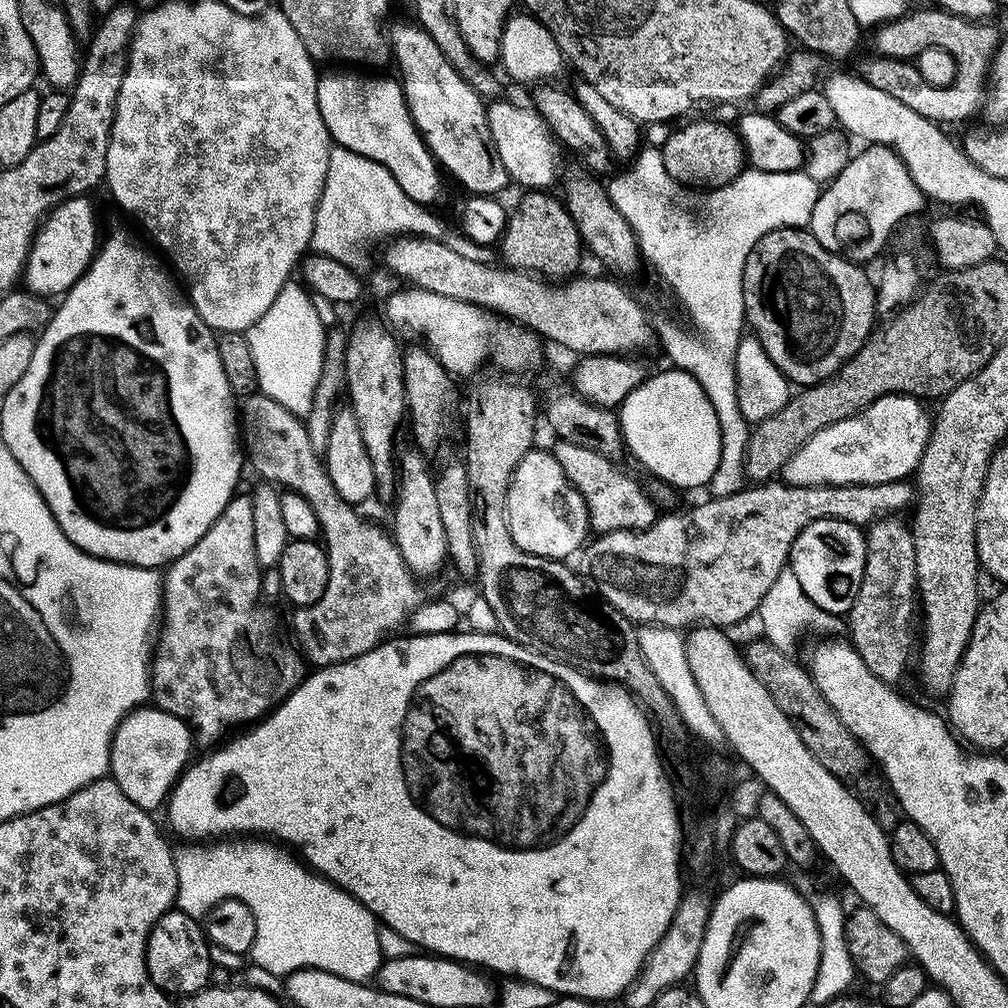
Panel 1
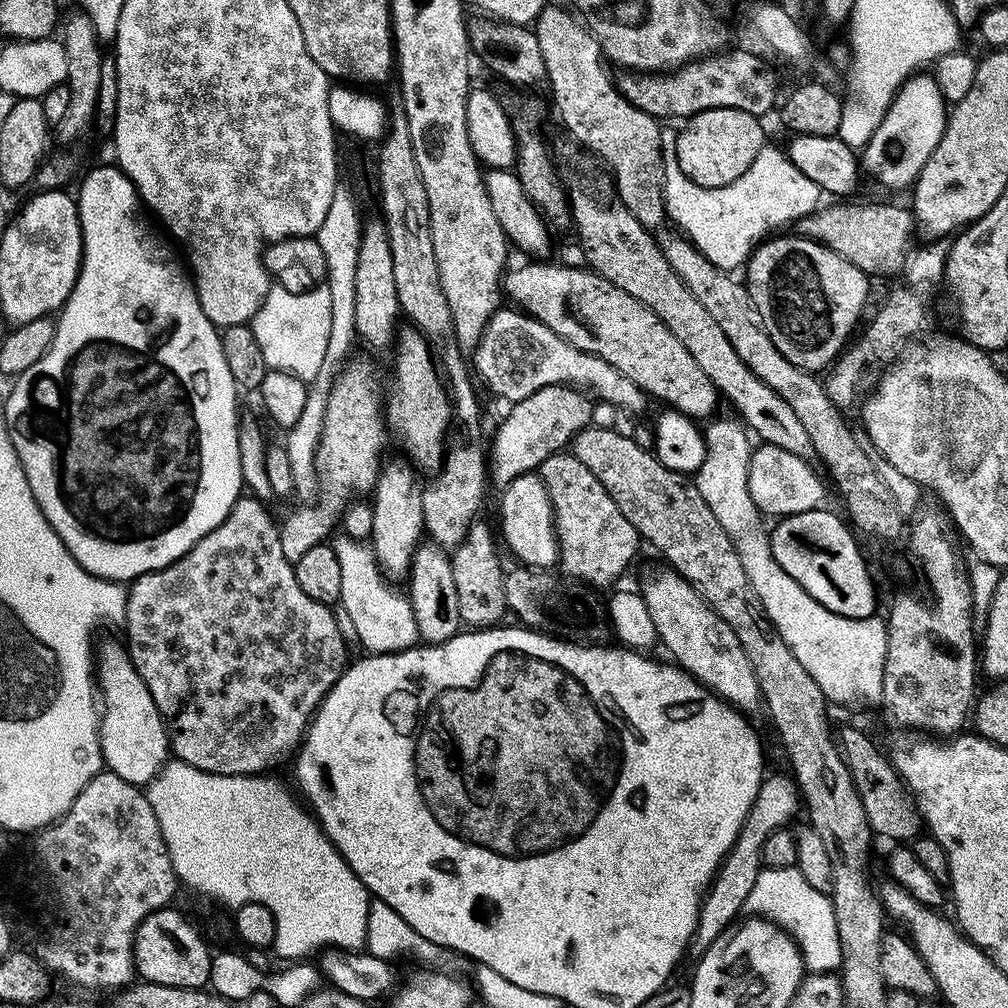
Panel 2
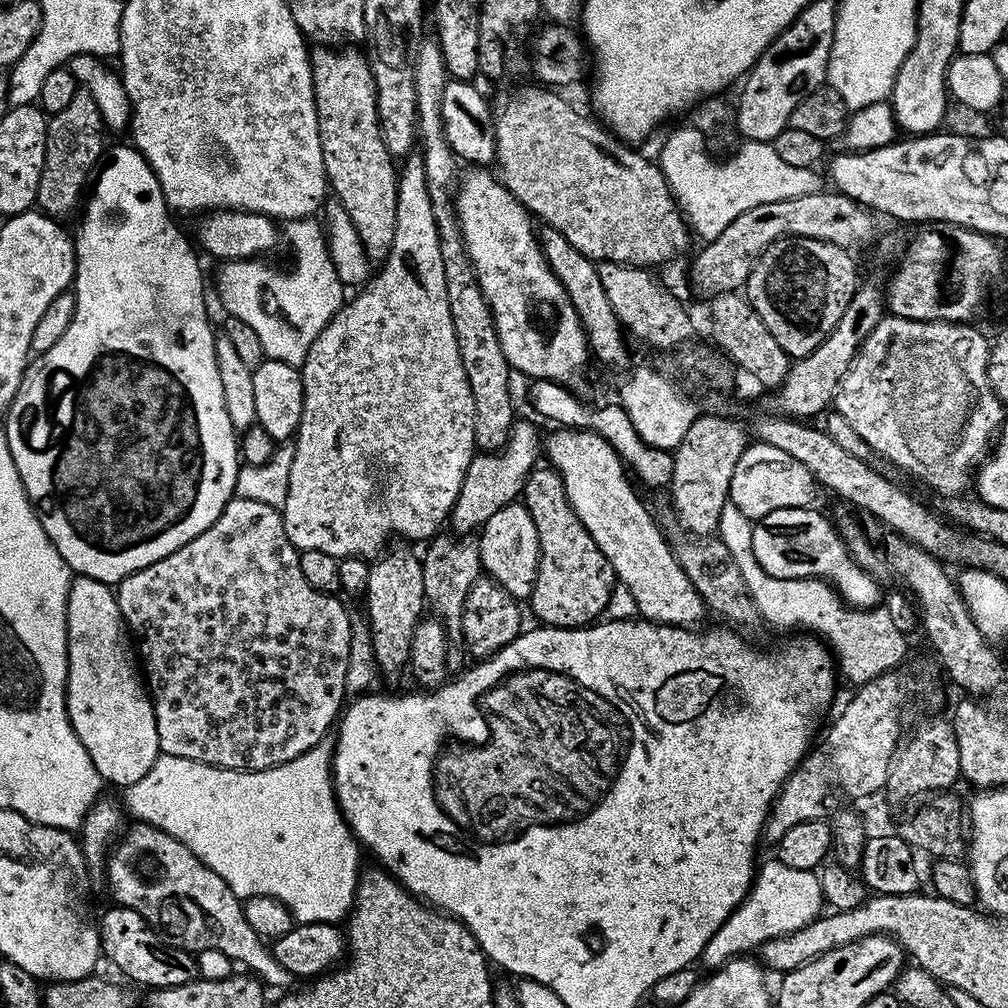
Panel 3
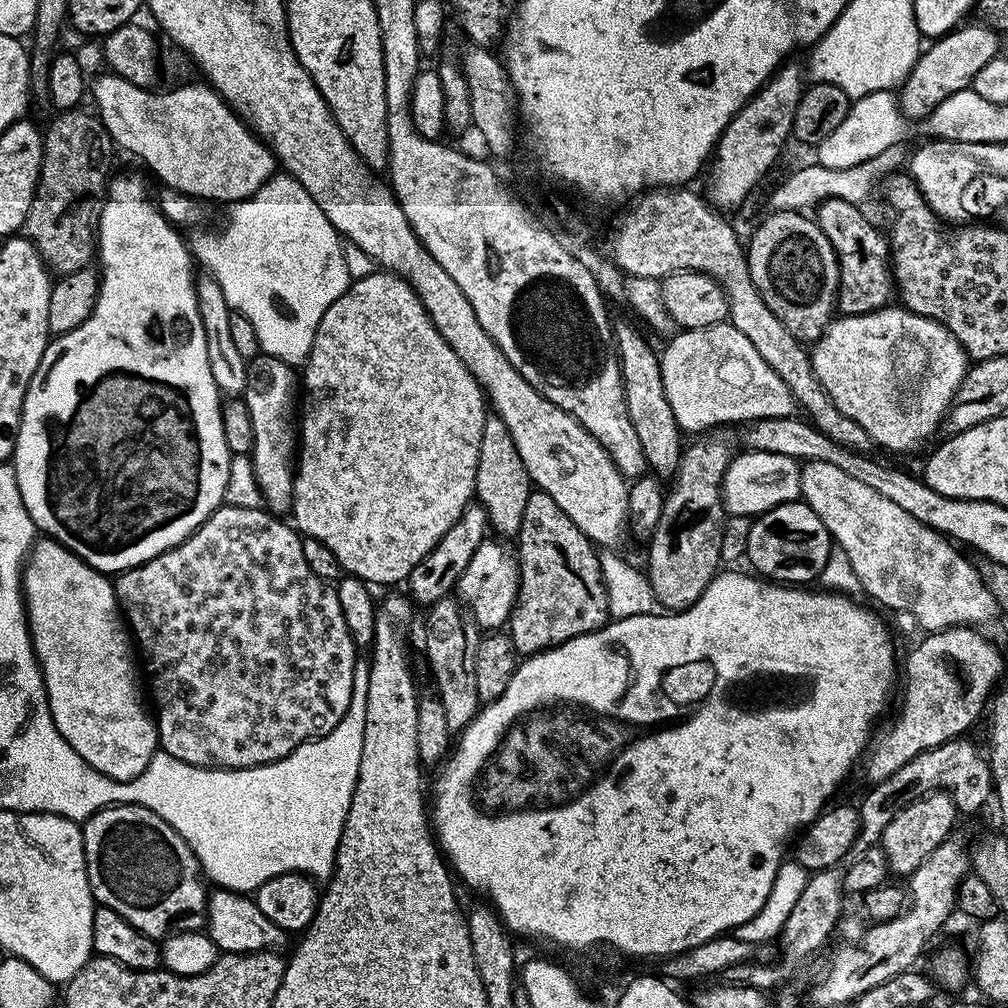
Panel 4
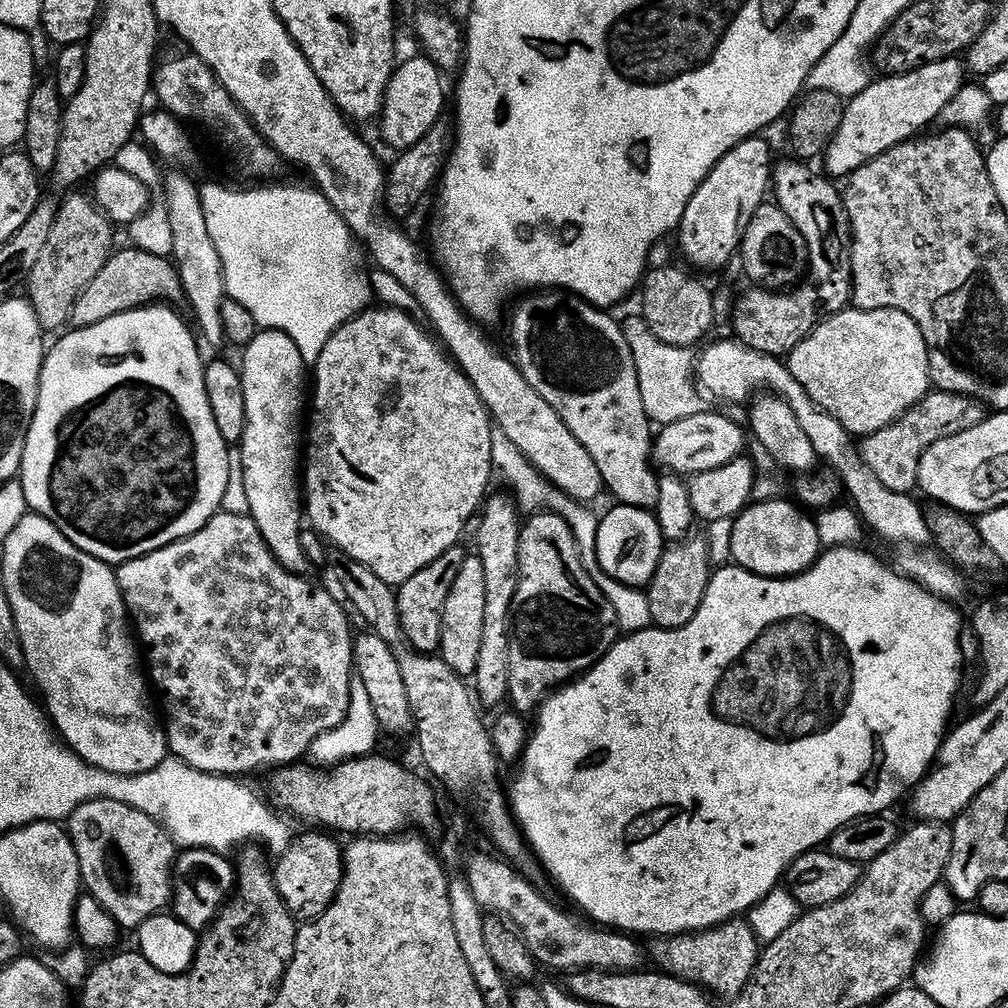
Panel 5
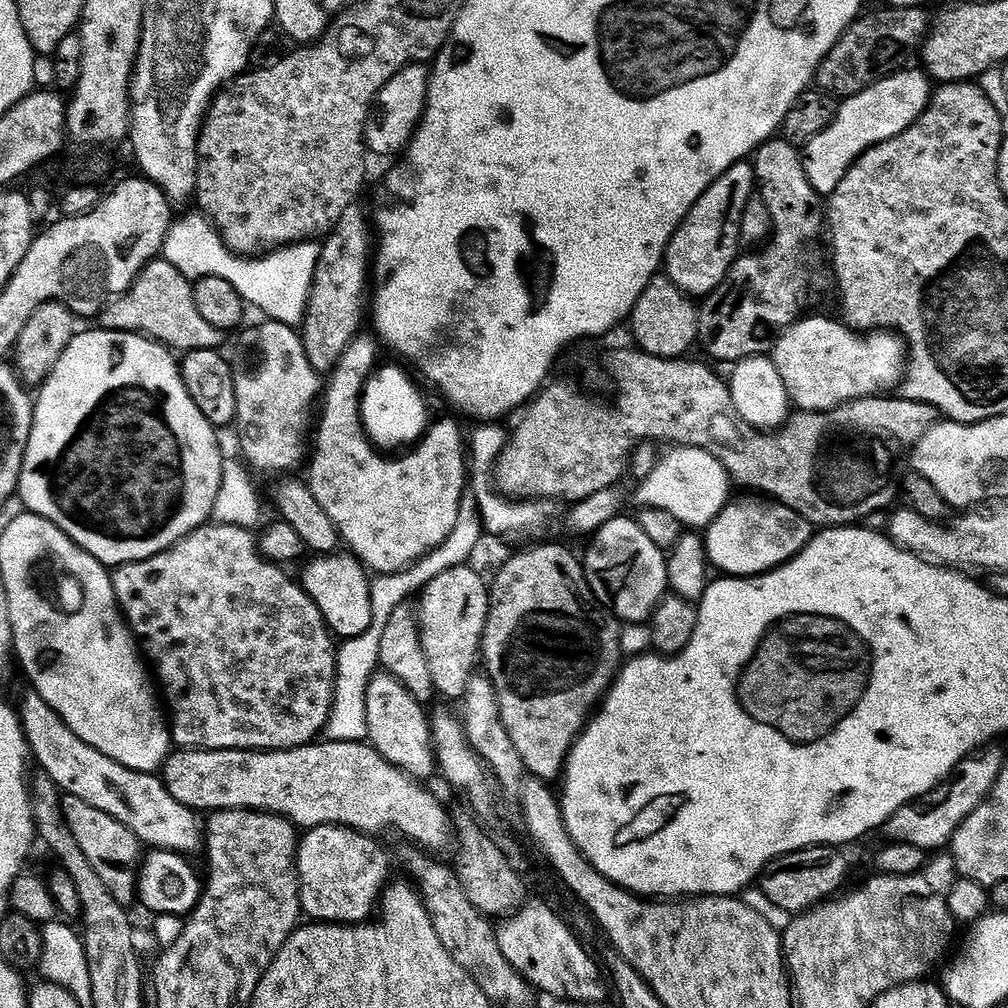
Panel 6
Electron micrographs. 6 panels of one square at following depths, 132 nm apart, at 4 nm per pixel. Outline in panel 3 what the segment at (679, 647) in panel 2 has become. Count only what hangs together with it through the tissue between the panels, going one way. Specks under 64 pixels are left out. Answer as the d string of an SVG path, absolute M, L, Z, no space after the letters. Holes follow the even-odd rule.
M561 427L552 431L556 432L550 433L549 436L547 433L543 441L543 455L546 460L548 456L547 463L559 472L562 486L566 486L566 498L574 514L578 514L582 526L586 526L590 538L598 542L598 550L606 554L606 562L610 562L619 587L634 594L637 613L654 624L673 624L675 628L699 625L696 623L706 616L704 600L694 590L690 578L686 578L682 566L676 561L673 545L668 545L668 540L664 537L663 530L656 525L651 510L640 501L639 494L632 489L630 473L614 446L610 446L610 442L606 442L606 438L602 438L597 432Z

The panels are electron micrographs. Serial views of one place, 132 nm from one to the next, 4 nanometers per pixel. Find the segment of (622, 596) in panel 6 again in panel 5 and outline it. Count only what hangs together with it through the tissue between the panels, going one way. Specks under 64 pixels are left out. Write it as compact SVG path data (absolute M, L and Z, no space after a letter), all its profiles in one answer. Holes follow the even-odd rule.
M613 503L608 513L597 522L597 562L605 577L628 584L632 588L647 585L648 579L658 566L658 558L666 547L664 536L659 530L655 511L629 504Z

